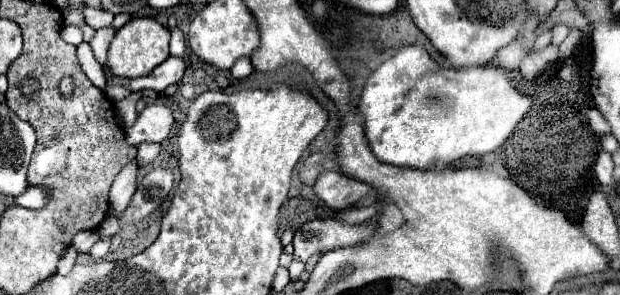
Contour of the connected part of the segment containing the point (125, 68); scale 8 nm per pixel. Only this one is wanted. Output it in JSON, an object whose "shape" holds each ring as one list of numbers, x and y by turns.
{"shape":[[149,16,131,18,125,26,121,26,115,32,115,38,109,46,109,62,107,62,109,70,115,76,123,76,123,78,147,76,155,66,159,66,169,58,169,38,171,38,169,30,161,26,155,18]]}

